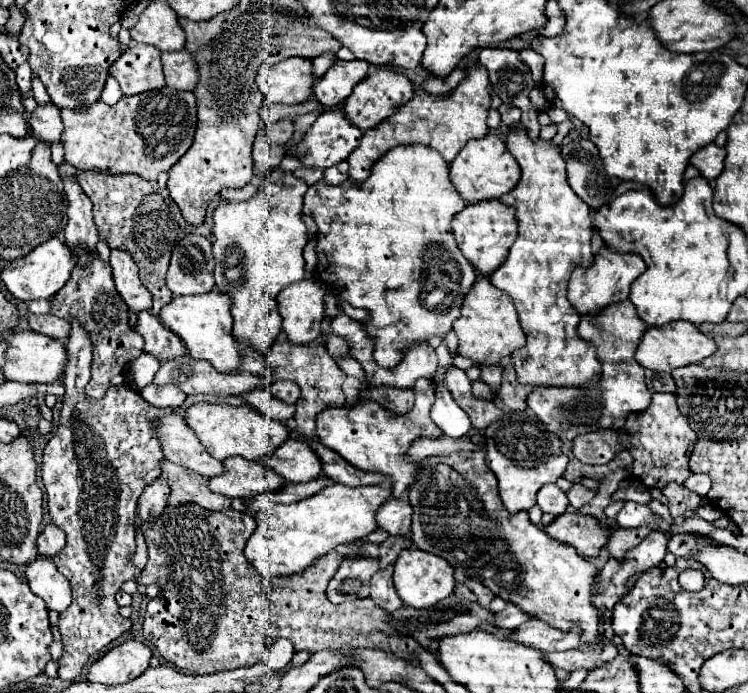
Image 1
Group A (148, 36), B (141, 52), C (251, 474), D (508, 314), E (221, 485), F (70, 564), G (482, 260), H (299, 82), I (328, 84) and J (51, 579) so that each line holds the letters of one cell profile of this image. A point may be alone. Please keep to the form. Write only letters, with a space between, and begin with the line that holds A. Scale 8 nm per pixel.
A
B
C E
D
F
G
H
I
J

